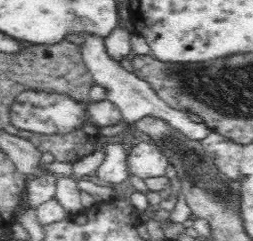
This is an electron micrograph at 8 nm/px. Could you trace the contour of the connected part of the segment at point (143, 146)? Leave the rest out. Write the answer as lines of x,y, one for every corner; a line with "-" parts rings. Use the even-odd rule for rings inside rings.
140,142
129,151
126,162
130,175
142,179
165,176
169,159
158,144

